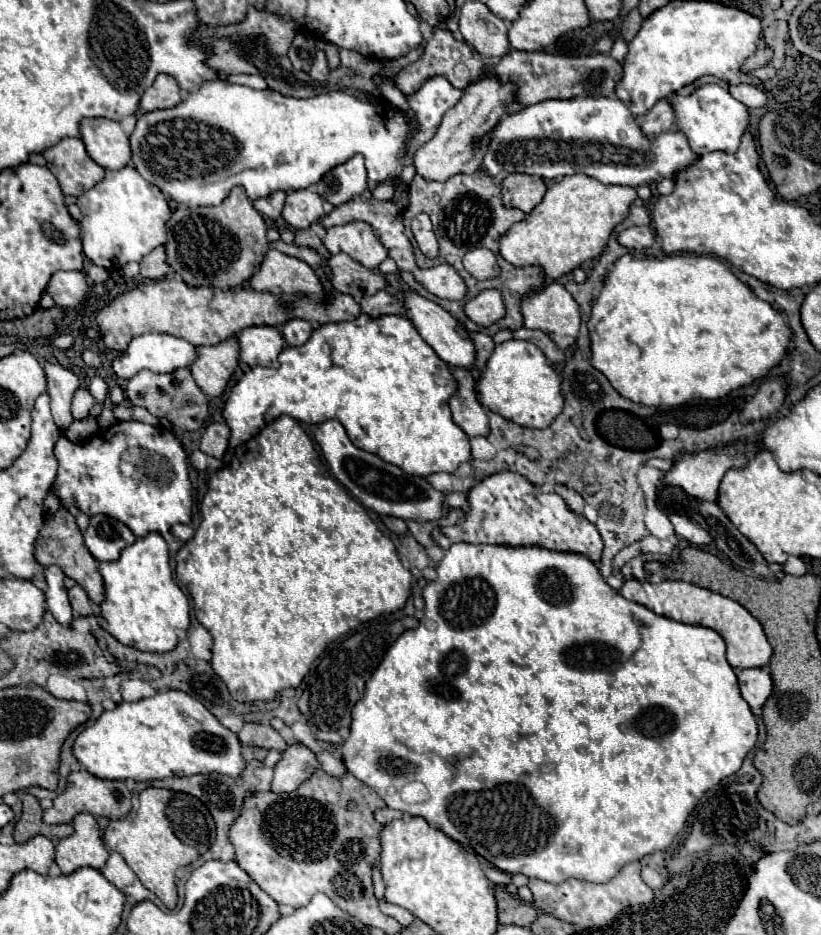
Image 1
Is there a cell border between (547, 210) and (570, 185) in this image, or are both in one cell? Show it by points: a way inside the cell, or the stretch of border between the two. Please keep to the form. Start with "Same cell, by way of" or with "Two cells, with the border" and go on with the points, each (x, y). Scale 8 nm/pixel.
Same cell, by way of (562, 198)

